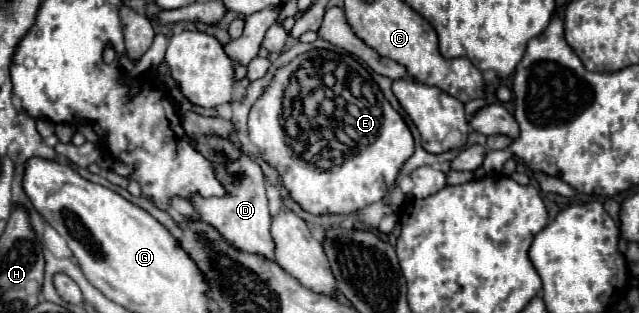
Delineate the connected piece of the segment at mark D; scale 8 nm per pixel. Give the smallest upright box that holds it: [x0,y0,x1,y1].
[190,135,274,259]

